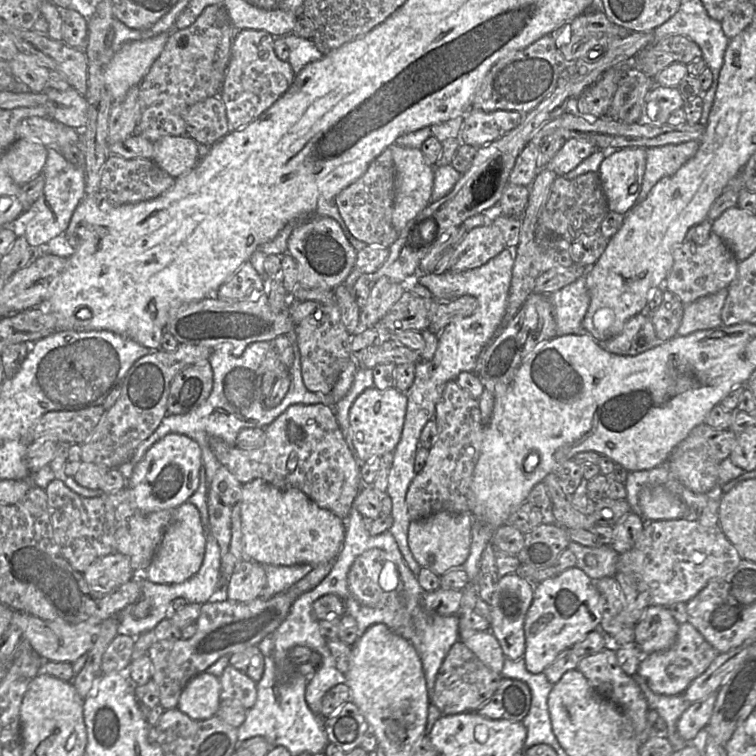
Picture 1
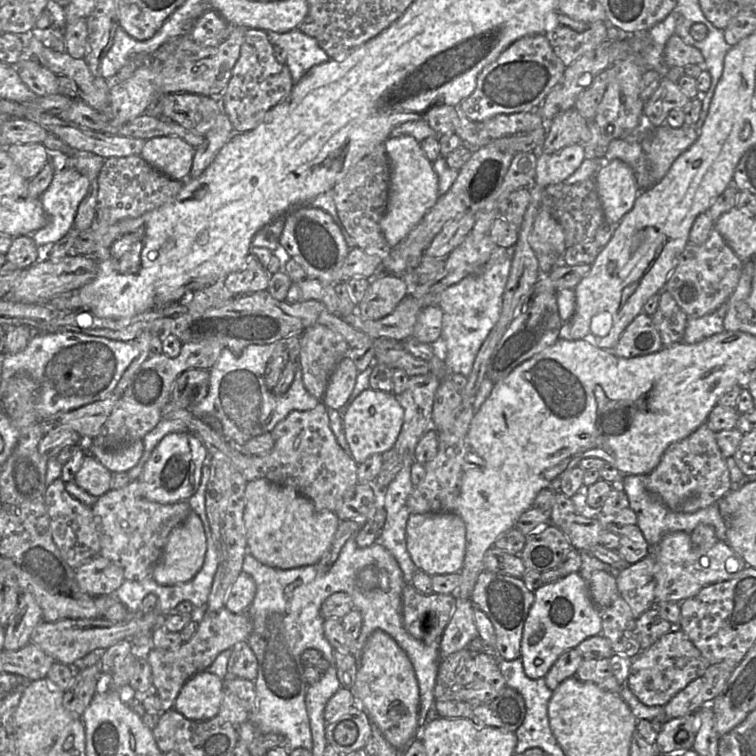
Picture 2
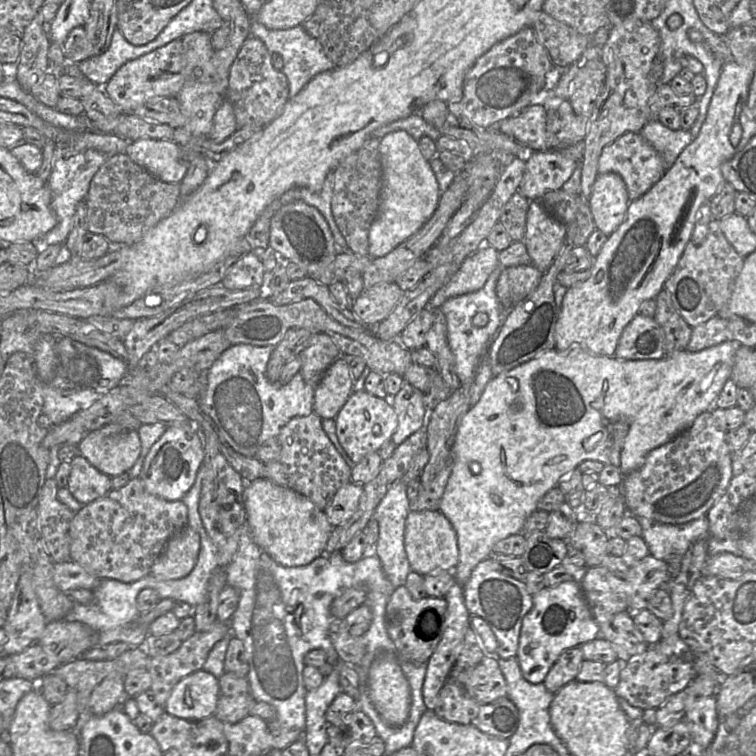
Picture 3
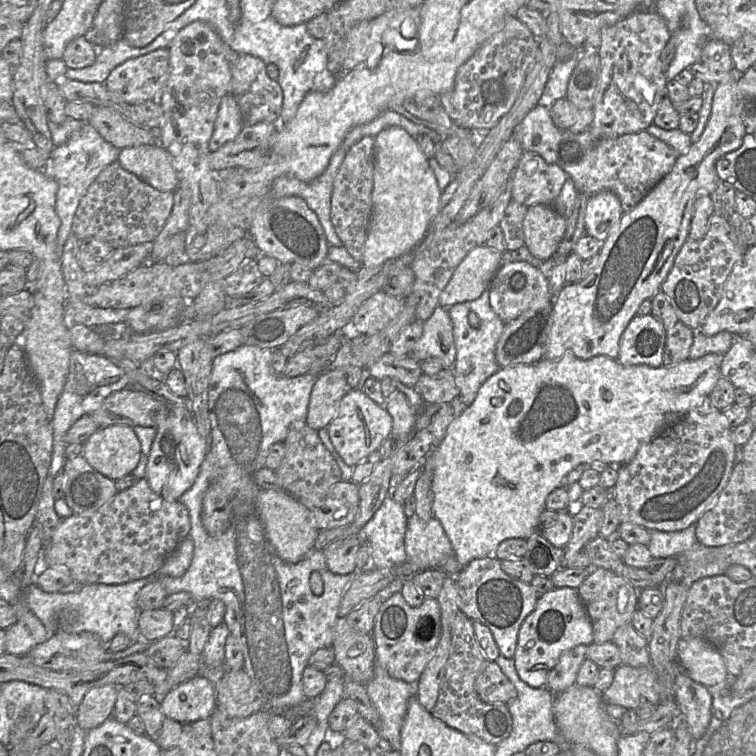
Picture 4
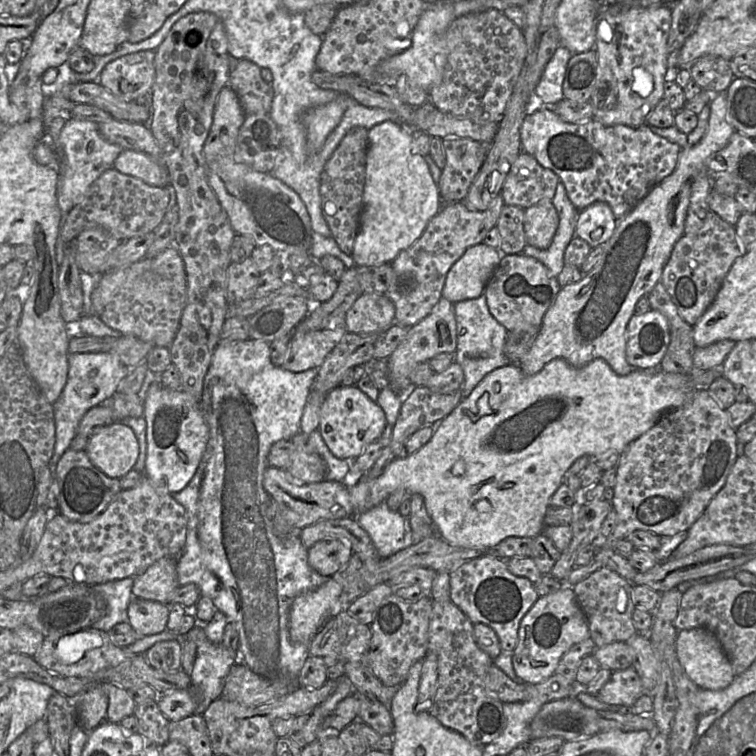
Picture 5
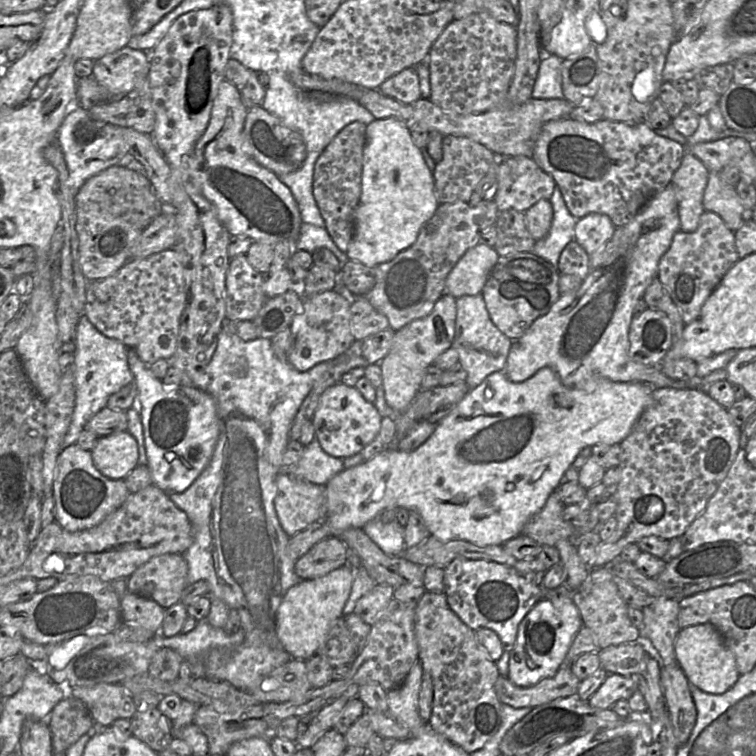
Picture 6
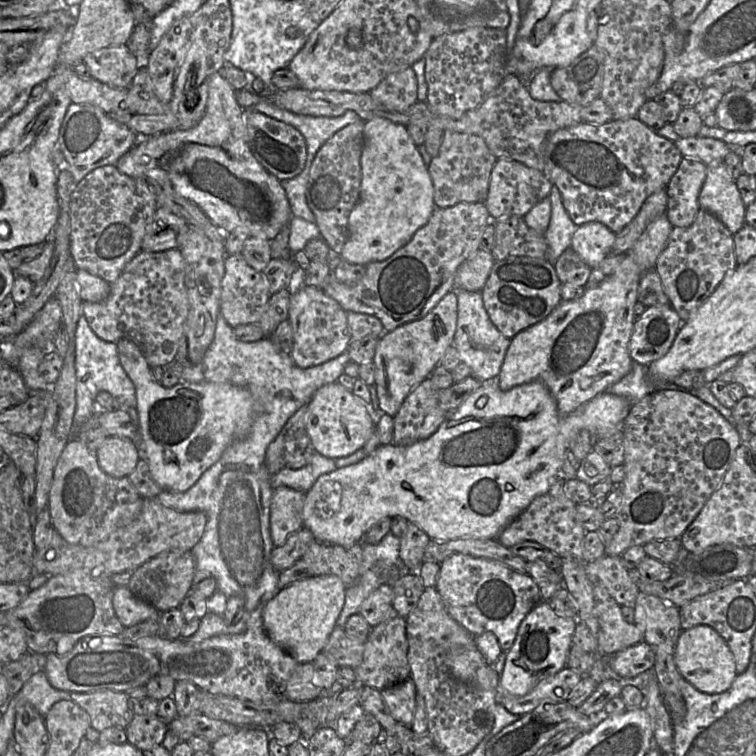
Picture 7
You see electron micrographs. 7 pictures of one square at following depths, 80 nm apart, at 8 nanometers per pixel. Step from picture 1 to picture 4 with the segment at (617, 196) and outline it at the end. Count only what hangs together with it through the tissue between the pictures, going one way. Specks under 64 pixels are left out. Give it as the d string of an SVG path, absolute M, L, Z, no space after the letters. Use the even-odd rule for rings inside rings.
M606 190L590 196L585 209L585 234L605 241L623 214L621 202L613 192Z

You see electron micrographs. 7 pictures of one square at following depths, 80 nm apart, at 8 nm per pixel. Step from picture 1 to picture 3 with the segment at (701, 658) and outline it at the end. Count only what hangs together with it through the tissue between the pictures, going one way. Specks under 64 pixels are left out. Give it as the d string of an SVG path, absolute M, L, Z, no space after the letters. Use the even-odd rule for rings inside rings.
M678 634L668 638L661 638L654 644L648 644L645 652L632 657L626 662L620 672L620 679L613 689L616 696L625 699L630 705L643 710L657 709L666 702L670 696L683 690L695 678L697 672L694 667L694 654L689 646L682 641Z

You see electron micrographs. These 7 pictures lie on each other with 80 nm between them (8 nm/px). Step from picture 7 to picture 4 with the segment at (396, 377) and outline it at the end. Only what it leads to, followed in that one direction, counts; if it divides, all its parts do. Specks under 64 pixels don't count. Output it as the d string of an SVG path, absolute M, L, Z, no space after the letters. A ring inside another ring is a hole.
M437 306L424 322L423 334L410 355L421 362L428 357L442 361L444 369L452 369L456 358L456 347L452 332L452 321L448 308Z

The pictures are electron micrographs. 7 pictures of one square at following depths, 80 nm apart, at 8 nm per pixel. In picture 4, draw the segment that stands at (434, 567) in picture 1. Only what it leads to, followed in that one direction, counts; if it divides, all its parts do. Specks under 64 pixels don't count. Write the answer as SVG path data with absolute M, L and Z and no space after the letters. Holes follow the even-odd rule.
M416 514L407 517L407 527L404 537L407 561L418 568L418 571L430 568L440 568L444 562L454 556L454 551L440 521L432 517L428 521L420 519Z

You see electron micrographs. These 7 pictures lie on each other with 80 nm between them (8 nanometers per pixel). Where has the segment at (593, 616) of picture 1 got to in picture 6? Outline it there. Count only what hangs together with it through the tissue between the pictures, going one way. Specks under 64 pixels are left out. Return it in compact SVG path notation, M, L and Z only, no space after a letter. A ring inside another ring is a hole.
M548 600L537 602L518 626L516 642L510 651L507 678L517 686L531 687L540 680L553 677L582 626L579 609L573 601L561 607L555 607Z

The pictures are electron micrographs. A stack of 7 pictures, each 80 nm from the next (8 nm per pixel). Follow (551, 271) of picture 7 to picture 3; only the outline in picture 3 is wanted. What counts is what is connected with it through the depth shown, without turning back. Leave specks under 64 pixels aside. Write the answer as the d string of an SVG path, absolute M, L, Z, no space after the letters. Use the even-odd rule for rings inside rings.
M516 265L503 269L496 284L496 294L503 312L509 311L530 295L542 275L534 265Z

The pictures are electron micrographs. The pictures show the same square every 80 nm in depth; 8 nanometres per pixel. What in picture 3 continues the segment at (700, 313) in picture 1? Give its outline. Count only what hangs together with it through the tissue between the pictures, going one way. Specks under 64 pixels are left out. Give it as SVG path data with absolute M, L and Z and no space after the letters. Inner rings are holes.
M715 315L705 323L692 328L690 341L686 347L689 352L698 352L728 341L728 320Z

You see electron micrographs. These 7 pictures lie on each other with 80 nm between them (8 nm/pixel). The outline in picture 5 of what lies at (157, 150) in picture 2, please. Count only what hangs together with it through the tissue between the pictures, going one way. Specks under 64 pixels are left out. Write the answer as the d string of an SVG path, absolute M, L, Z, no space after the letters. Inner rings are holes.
M124 149L112 167L150 186L158 188L169 186L169 174L163 164L143 152Z

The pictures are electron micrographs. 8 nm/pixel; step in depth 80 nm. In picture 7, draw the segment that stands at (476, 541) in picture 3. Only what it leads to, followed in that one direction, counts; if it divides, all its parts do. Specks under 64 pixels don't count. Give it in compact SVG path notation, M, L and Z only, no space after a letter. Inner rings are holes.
M497 377L487 379L455 411L447 415L447 418L430 437L409 446L398 446L394 443L383 445L355 464L337 468L333 472L321 475L312 488L305 493L302 510L303 528L309 529L315 539L320 542L351 547L356 543L362 542L365 534L382 518L401 516L423 530L430 539L436 541L450 541L459 538L497 539L501 531L523 512L535 497L545 494L549 490L553 481L559 477L559 472L562 469L564 460L567 458L572 439L581 430L588 430L596 440L623 431L623 424L631 406L632 404L627 398L604 391L581 404L573 412L567 415L560 415L555 398L545 384L539 380L515 386L508 391L502 391L499 388Z

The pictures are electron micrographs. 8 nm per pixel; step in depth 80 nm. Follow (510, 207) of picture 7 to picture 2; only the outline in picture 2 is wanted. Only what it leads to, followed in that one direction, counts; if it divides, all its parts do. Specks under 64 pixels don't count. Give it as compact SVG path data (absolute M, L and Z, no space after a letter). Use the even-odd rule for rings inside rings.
M572 144L558 152L538 152L533 187L544 189L552 184L564 182L587 157L583 144Z

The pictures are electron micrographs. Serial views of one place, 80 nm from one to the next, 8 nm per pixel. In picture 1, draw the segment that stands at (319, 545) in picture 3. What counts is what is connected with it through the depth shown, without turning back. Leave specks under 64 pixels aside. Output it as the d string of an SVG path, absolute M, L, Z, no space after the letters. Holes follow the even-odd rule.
M265 480L242 485L241 523L246 559L262 565L314 566L335 561L346 534L346 520L319 507L298 489L279 489Z

